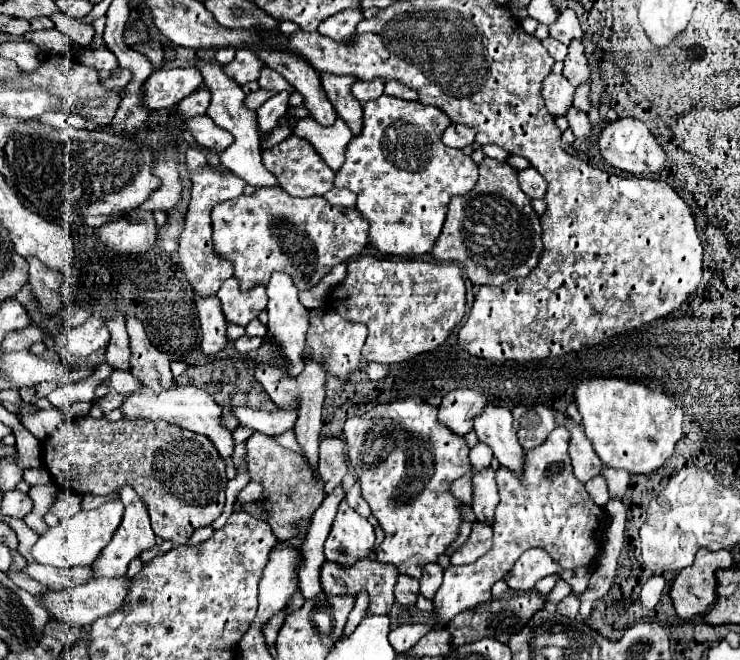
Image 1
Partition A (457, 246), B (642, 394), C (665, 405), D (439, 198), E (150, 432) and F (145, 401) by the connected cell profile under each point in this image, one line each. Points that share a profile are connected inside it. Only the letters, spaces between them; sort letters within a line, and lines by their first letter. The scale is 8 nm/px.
A
B C
D
E
F

